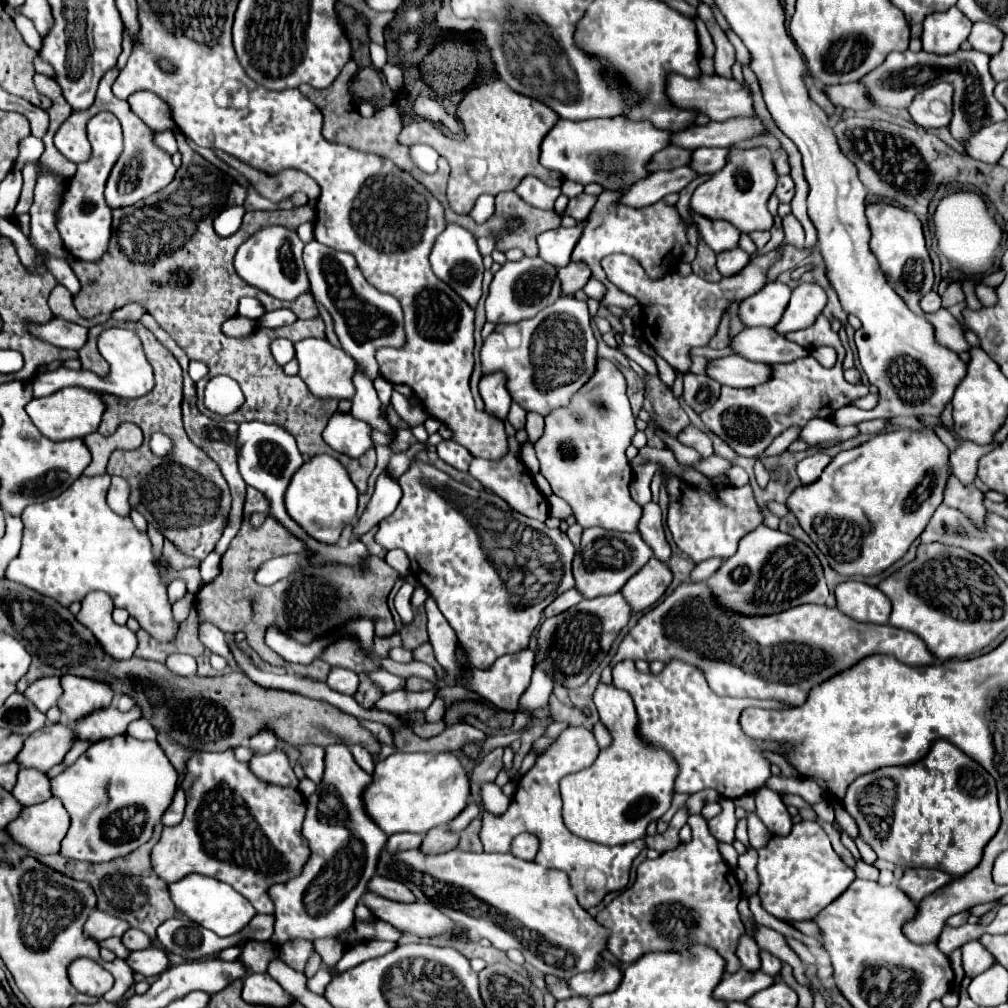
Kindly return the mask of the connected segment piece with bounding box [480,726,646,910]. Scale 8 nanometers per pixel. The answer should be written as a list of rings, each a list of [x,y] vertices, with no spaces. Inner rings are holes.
[[[570,726],[566,728],[556,742],[548,748],[548,752],[536,762],[536,766],[526,772],[518,780],[518,790],[508,806],[508,810],[500,816],[490,814],[484,810],[482,814],[482,830],[480,840],[484,846],[484,852],[510,852],[510,842],[524,832],[532,832],[540,836],[540,852],[536,856],[536,862],[544,868],[562,870],[570,878],[570,886],[576,890],[578,904],[588,910],[592,906],[598,906],[608,892],[620,892],[628,886],[630,868],[634,858],[642,852],[646,846],[644,840],[634,840],[624,846],[602,846],[596,842],[586,842],[572,832],[562,822],[562,798],[558,784],[564,776],[580,772],[588,768],[596,756],[596,738],[592,730],[586,730],[584,726]]]

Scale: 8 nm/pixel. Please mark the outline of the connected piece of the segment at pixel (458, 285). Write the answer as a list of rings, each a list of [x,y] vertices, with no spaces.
[[[446,224],[446,228],[438,234],[434,248],[430,252],[430,264],[434,274],[444,280],[452,290],[456,290],[472,308],[476,308],[480,296],[482,296],[482,254],[476,246],[476,238],[472,236],[472,232],[468,232],[466,228],[462,228],[460,224]]]

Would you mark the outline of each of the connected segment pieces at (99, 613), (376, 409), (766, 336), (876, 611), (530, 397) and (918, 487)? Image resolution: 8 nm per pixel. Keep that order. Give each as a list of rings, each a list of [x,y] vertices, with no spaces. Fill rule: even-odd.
[[[90,592],[82,600],[82,610],[78,612],[80,624],[92,630],[92,634],[100,640],[102,648],[110,654],[116,656],[118,660],[128,660],[138,642],[136,634],[130,632],[126,626],[118,626],[112,620],[112,598],[104,592]]]
[[[358,366],[356,374],[352,378],[354,388],[356,388],[356,396],[352,398],[352,416],[356,416],[358,420],[370,424],[374,430],[380,430],[384,434],[394,434],[386,412],[382,410],[382,402],[372,386],[372,380],[364,374],[364,370]]]
[[[746,328],[742,334],[732,338],[730,344],[736,354],[748,356],[750,360],[764,360],[766,364],[782,364],[806,358],[808,348],[786,340],[774,328]]]
[[[846,580],[836,586],[836,608],[858,622],[888,622],[888,598],[874,586],[858,580]]]
[[[566,296],[558,298],[552,308],[538,312],[532,320],[496,326],[480,350],[482,376],[502,372],[512,400],[526,412],[536,412],[544,418],[552,410],[570,404],[570,398],[594,376],[596,358],[588,306],[578,298]]]
[[[932,428],[920,432],[884,432],[858,448],[840,452],[814,484],[796,488],[786,506],[798,518],[802,530],[828,558],[828,564],[834,572],[842,576],[876,576],[908,552],[910,544],[928,524],[932,512],[942,504],[944,484],[950,474],[948,454],[948,448],[940,442]]]

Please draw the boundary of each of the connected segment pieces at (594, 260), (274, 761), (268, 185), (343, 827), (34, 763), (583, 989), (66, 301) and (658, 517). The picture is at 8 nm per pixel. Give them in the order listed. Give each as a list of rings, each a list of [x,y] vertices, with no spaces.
[[[602,192],[598,196],[598,202],[594,204],[594,208],[588,216],[588,222],[584,224],[584,232],[580,234],[580,240],[572,252],[572,260],[588,262],[588,266],[592,268],[592,276],[598,278],[608,288],[604,300],[600,302],[602,306],[614,304],[624,310],[630,310],[636,304],[636,300],[632,296],[628,296],[626,292],[622,292],[618,286],[614,286],[606,278],[606,274],[600,266],[600,260],[608,254],[622,252],[622,254],[634,256],[642,264],[642,268],[648,272],[648,276],[660,278],[660,276],[672,272],[676,266],[676,258],[672,260],[676,244],[678,244],[678,262],[680,262],[680,256],[682,256],[680,248],[686,244],[686,222],[680,218],[676,206],[668,206],[662,200],[656,204],[650,204],[646,208],[632,208],[632,206],[620,204],[620,198],[622,198],[620,192],[618,194]]]
[[[276,748],[272,752],[254,756],[250,760],[250,768],[252,768],[252,772],[256,772],[256,776],[260,776],[262,780],[268,780],[270,784],[284,784],[284,786],[298,788],[298,778],[294,774],[284,750]]]
[[[222,154],[222,160],[226,160],[236,170],[240,170],[246,178],[250,178],[250,182],[256,186],[256,190],[272,202],[286,200],[294,192],[302,192],[309,199],[315,199],[320,194],[318,184],[308,174],[304,174],[300,170],[288,168],[288,170],[278,172],[278,174],[266,174],[266,172],[260,172],[256,168],[250,168],[250,164],[244,164],[228,154]]]
[[[334,744],[326,748],[326,772],[316,792],[308,796],[308,810],[306,810],[304,830],[302,830],[304,838],[308,838],[308,844],[312,848],[312,856],[304,866],[304,872],[296,880],[290,880],[288,884],[276,884],[268,890],[276,906],[276,914],[274,914],[276,924],[274,924],[274,934],[270,938],[272,944],[280,946],[294,938],[304,938],[304,940],[334,938],[354,924],[354,908],[360,896],[366,892],[366,884],[376,874],[374,870],[376,860],[388,842],[388,836],[384,836],[384,832],[376,826],[376,822],[368,816],[364,808],[362,794],[368,788],[368,784],[372,784],[372,776],[366,774],[352,760],[348,746]]]
[[[46,724],[44,728],[32,732],[16,762],[22,768],[40,768],[48,772],[52,766],[60,764],[66,752],[74,746],[76,732],[66,724]]]
[[[602,962],[598,966],[598,970],[592,972],[584,972],[584,974],[576,974],[568,984],[570,988],[580,994],[580,996],[588,996],[594,998],[598,994],[606,994],[606,992],[614,992],[622,982],[622,970],[610,962]]]
[[[58,284],[58,286],[52,290],[52,294],[50,294],[50,298],[48,298],[48,306],[50,306],[50,310],[54,312],[56,318],[64,318],[64,320],[74,322],[74,324],[80,324],[80,326],[84,326],[84,328],[92,328],[92,326],[102,324],[102,322],[108,320],[108,314],[100,314],[100,316],[94,316],[94,318],[82,318],[82,316],[76,312],[74,304],[72,304],[72,294],[70,294],[62,284]]]
[[[648,502],[642,508],[642,518],[638,520],[638,532],[642,534],[644,542],[654,550],[654,556],[662,562],[668,562],[670,558],[670,548],[664,538],[664,528],[662,528],[662,512],[660,506],[654,502]]]

